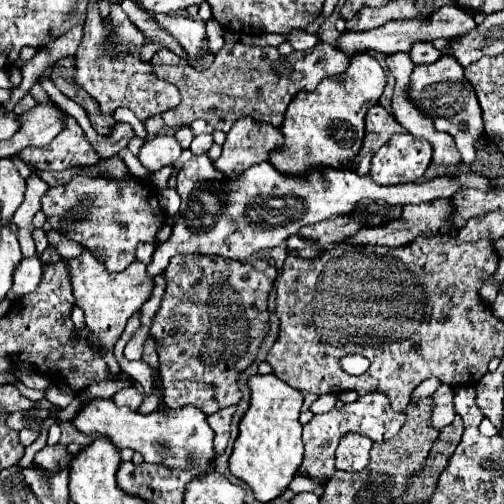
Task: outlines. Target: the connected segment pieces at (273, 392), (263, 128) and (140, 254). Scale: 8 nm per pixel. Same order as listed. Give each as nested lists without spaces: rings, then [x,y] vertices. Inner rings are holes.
[[[255,374],[247,380],[247,386],[251,390],[251,402],[239,422],[239,436],[229,458],[229,470],[239,480],[247,482],[261,502],[269,502],[289,486],[303,460],[303,426],[299,422],[303,398],[301,392],[273,374]]]
[[[245,116],[239,118],[227,132],[223,154],[215,160],[215,168],[227,176],[237,176],[253,164],[267,160],[269,152],[281,146],[283,140],[279,128]]]
[[[139,243],[136,249],[136,259],[141,260],[146,265],[151,261],[155,247],[151,243]]]

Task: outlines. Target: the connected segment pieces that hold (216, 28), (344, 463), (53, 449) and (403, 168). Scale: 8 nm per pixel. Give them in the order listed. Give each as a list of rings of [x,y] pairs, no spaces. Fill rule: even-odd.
[[[211,18],[211,20],[207,20],[205,27],[209,42],[209,50],[217,54],[223,47],[223,44],[225,44],[225,40],[223,40],[223,26]]]
[[[347,434],[337,446],[335,452],[335,466],[337,470],[347,470],[347,472],[359,472],[367,466],[370,458],[370,450],[373,440],[361,434]]]
[[[55,444],[55,446],[45,446],[43,450],[37,452],[33,464],[39,464],[39,468],[49,470],[49,472],[59,472],[59,468],[63,468],[63,460],[67,460],[69,452],[63,444]]]
[[[395,134],[371,158],[371,180],[377,184],[403,184],[423,176],[431,162],[431,146],[411,134]]]

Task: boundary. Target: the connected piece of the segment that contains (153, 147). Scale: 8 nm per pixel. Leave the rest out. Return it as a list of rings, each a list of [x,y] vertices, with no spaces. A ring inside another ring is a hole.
[[[155,136],[149,142],[145,142],[137,158],[149,172],[155,172],[155,170],[161,170],[163,166],[173,164],[181,154],[183,154],[183,148],[173,136]]]

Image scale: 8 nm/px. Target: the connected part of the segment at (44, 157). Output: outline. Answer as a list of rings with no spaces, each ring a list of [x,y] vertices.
[[[69,114],[63,116],[63,130],[41,148],[23,148],[21,160],[37,170],[69,170],[81,166],[95,166],[101,158],[87,142],[81,126]]]

